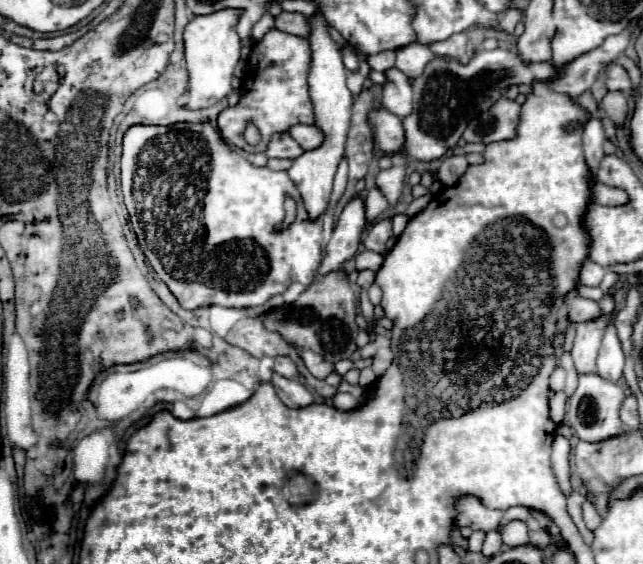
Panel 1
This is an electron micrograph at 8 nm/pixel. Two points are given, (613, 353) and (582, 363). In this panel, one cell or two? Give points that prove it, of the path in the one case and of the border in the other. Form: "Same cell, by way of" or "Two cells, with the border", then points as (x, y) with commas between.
Two cells, with the border (596, 373), (596, 361), (603, 341), (603, 336), (605, 330), (607, 329), (607, 326), (610, 323), (612, 323)

